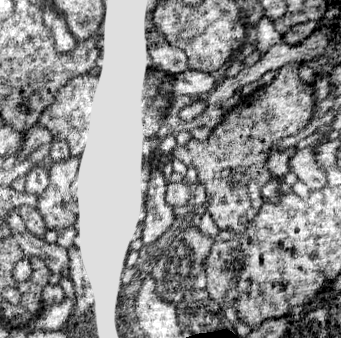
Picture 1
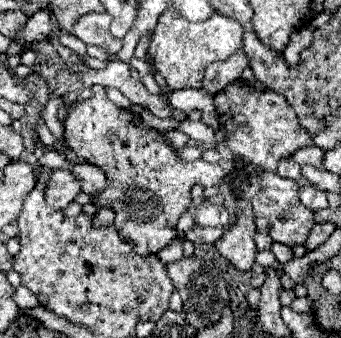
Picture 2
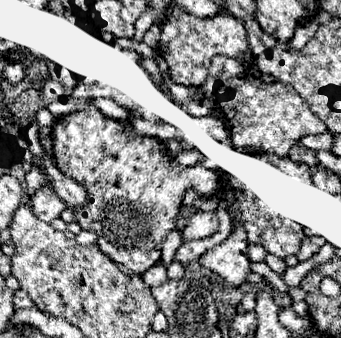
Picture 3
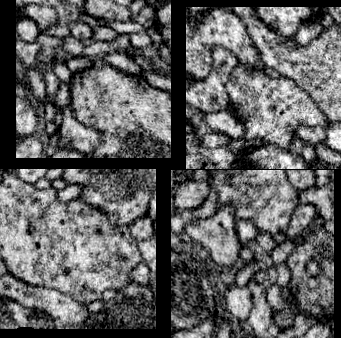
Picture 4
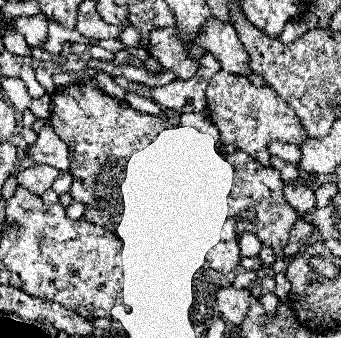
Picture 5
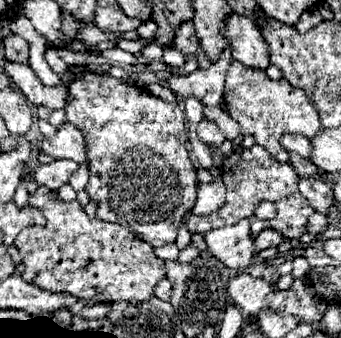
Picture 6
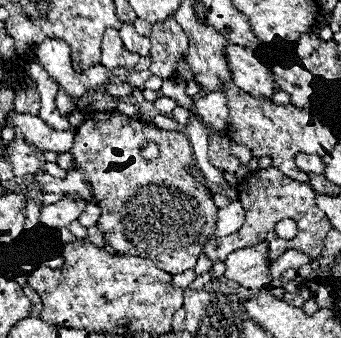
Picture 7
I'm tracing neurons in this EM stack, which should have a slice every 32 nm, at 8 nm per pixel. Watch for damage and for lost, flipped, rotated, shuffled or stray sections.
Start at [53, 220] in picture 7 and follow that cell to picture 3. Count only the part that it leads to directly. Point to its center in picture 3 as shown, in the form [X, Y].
[47, 205]

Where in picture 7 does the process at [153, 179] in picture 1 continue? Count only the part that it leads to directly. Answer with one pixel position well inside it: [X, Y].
[248, 265]

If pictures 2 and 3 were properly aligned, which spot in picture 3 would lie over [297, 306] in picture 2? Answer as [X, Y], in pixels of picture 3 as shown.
[295, 309]

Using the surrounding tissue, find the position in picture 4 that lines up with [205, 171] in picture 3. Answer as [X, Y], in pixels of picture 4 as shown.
[226, 153]

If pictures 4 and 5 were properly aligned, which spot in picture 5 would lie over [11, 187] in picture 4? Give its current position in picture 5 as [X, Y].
[21, 196]

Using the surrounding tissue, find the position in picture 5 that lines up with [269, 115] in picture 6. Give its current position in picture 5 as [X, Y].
[255, 122]

